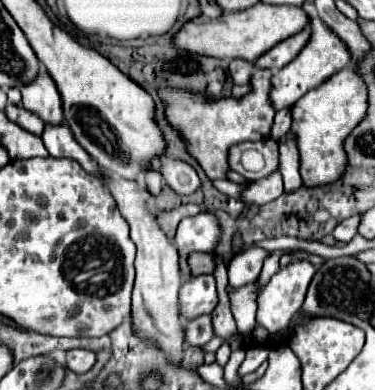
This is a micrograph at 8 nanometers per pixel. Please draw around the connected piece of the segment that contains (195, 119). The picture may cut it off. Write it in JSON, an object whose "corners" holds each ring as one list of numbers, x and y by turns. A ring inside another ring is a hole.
{"corners":[[255,69,251,79,253,91,239,98,207,97,203,93,183,91,175,87,159,87,157,93,165,105,165,119,183,137,187,153,201,165,205,175,215,179,227,179,229,173,229,149,243,141,261,141,269,137,275,111,269,101,271,71]]}

